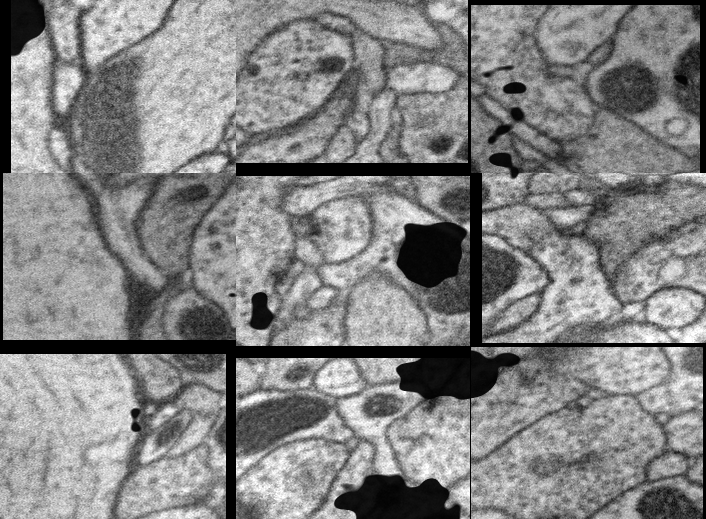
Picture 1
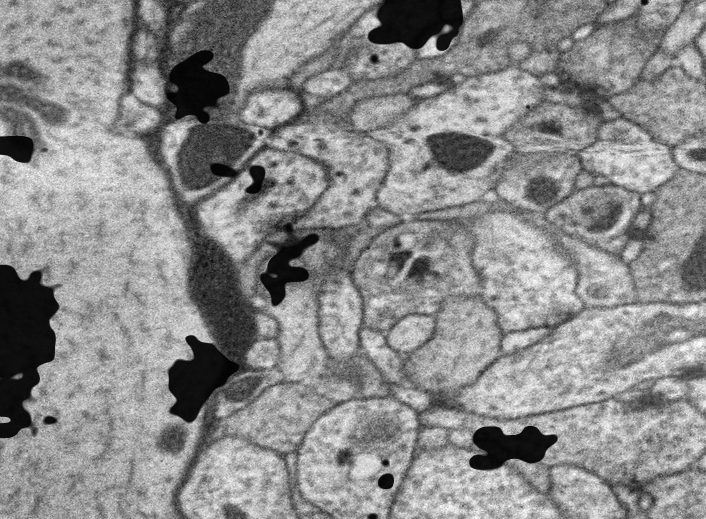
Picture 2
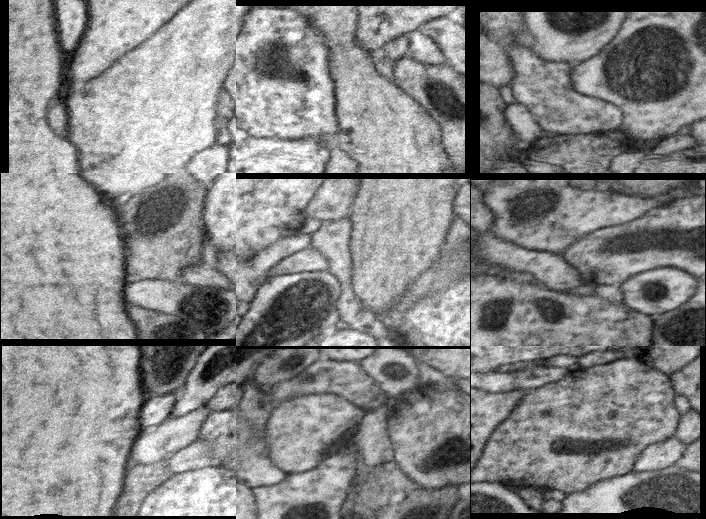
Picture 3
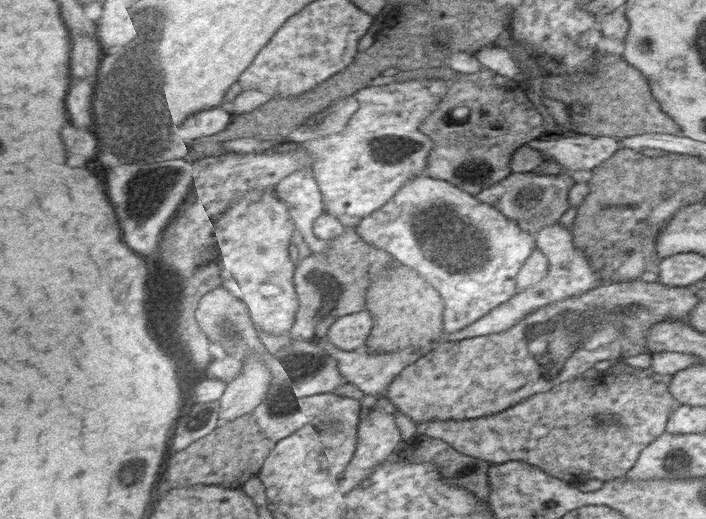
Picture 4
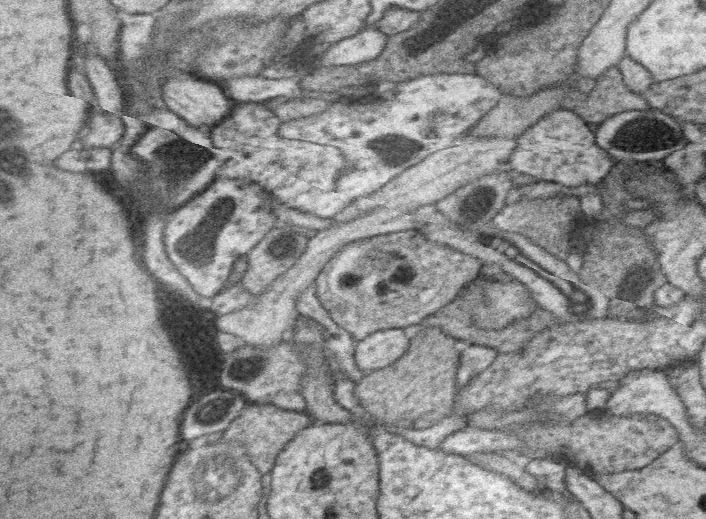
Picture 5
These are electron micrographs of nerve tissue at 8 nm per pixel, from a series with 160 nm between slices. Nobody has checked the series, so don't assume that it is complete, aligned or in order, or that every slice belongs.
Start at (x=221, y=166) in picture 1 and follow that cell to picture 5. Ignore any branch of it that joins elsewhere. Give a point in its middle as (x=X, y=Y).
(x=202, y=103)

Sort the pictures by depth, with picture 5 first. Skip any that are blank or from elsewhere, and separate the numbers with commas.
5, 2, 4, 1, 3

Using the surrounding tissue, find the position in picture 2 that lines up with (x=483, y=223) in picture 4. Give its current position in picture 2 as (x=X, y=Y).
(x=542, y=232)

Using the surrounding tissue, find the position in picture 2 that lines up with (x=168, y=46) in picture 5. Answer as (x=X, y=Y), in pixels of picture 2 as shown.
(x=241, y=30)

